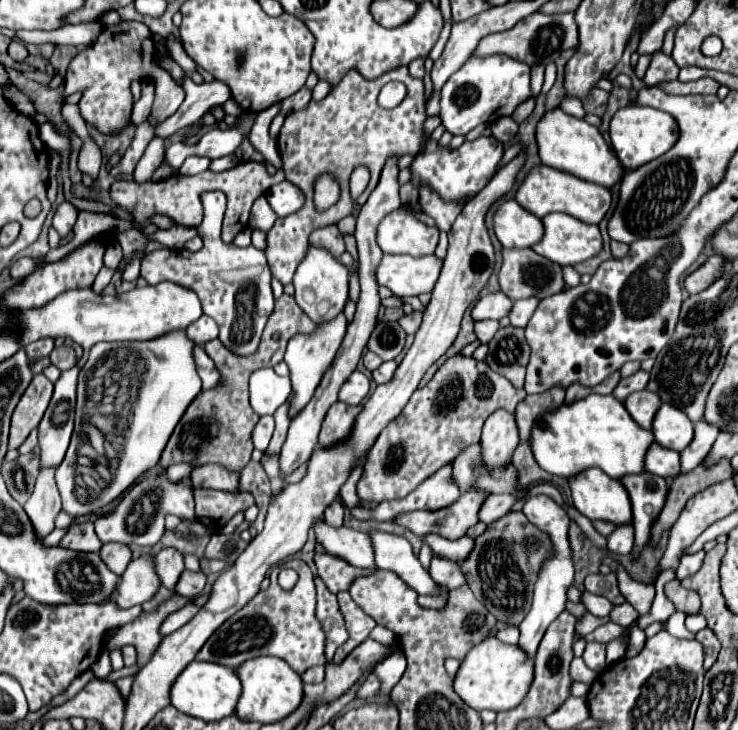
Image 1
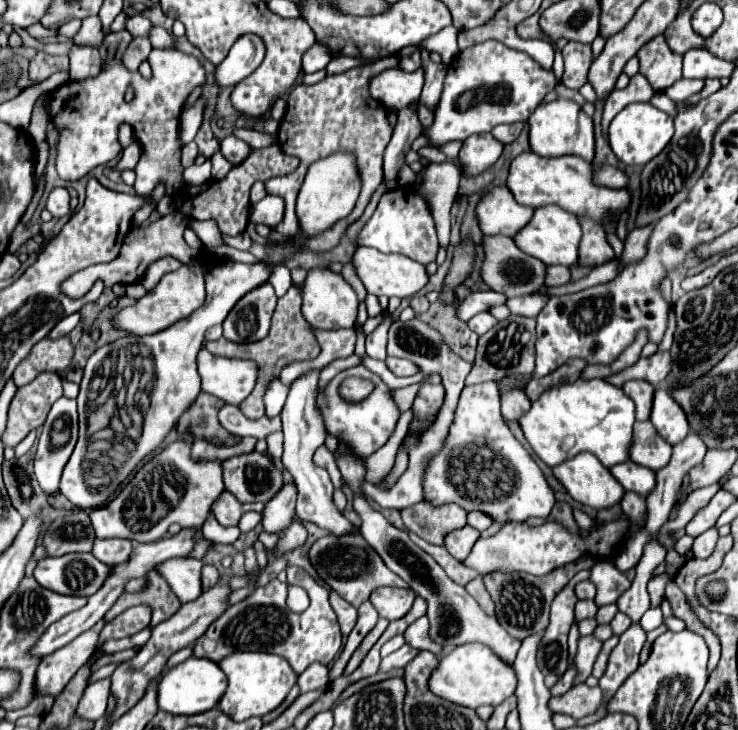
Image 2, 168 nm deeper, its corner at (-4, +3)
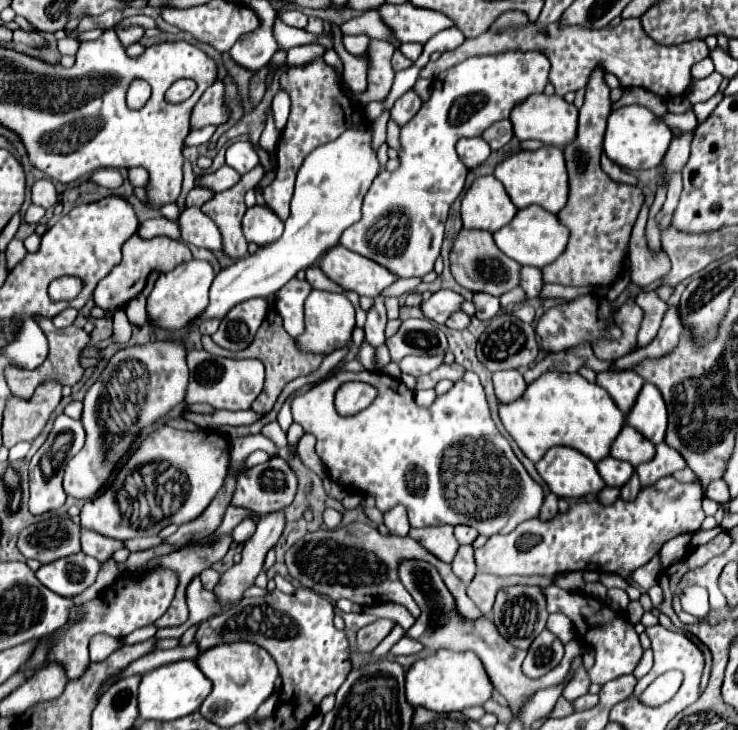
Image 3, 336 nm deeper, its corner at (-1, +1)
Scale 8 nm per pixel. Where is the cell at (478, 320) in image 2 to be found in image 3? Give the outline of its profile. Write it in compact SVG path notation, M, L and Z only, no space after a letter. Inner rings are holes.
M455 311L455 315L451 315L451 317L445 321L445 325L447 325L449 329L465 329L465 327L469 325L469 315L465 315L465 313L461 313L461 311Z

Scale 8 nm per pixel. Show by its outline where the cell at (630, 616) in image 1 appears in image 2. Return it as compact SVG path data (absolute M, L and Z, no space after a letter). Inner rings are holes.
M618 613L614 619L612 619L612 623L610 623L610 627L612 627L612 631L614 631L614 635L622 635L628 627L630 627L630 619L628 619L628 615L624 615L624 613Z

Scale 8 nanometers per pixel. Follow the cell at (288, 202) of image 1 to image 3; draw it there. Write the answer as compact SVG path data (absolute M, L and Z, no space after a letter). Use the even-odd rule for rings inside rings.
M255 205L247 209L243 217L243 235L249 243L255 245L269 245L277 241L283 233L283 221L269 209Z

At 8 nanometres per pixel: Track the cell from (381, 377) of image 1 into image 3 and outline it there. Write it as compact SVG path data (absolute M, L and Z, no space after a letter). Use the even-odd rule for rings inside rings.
M405 357L399 361L399 367L403 373L409 373L413 377L419 377L423 373L431 373L433 369L437 369L443 363L443 359L437 357Z

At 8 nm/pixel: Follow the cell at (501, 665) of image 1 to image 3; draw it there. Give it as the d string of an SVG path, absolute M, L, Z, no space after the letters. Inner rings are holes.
M435 651L429 657L423 657L411 665L407 671L407 703L411 707L425 707L437 713L463 711L465 707L483 705L491 699L493 685L483 669L481 659L475 653L455 653L455 651Z

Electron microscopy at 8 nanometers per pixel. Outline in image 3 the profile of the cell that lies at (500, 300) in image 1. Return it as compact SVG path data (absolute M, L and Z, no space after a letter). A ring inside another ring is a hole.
M437 291L431 295L431 299L421 301L419 309L423 313L423 317L443 325L447 321L447 317L459 309L459 305L463 303L463 297L455 291Z

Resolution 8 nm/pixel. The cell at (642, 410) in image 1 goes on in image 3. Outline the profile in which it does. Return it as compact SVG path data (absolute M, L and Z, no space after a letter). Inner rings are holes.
M603 371L603 373L597 373L597 385L601 385L611 395L615 405L623 413L627 413L633 407L633 401L637 399L643 383L645 381L635 371Z

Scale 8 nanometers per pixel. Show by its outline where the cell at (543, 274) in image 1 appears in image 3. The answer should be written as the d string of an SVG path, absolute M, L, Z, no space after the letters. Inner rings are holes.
M461 229L459 235L453 241L453 249L449 255L451 261L451 275L455 281L469 289L469 291L483 291L489 295L503 295L505 291L513 289L519 285L519 269L521 265L509 259L505 253L497 251L493 243L493 235L489 231L479 231L479 229Z

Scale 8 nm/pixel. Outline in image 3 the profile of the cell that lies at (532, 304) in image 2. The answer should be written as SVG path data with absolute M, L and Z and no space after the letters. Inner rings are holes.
M473 293L473 305L475 317L481 321L487 321L499 313L499 299L491 297L489 293Z

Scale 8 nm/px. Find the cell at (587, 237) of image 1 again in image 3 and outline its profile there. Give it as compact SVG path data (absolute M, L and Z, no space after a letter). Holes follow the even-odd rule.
M525 207L517 211L517 215L511 219L509 225L501 227L501 231L495 231L493 239L497 247L513 261L531 267L545 267L565 251L569 231L559 223L557 215L549 215L549 211L541 211L541 207Z

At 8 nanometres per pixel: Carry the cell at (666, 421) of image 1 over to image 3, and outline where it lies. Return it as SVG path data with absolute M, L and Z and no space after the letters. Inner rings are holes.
M645 383L633 403L633 409L625 413L625 423L641 431L651 443L661 443L667 429L667 407L657 387Z

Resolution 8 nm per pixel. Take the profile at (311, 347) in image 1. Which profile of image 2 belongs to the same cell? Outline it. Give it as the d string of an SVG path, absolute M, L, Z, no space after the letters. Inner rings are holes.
M310 369L302 373L298 379L292 381L288 399L284 403L284 409L280 413L282 417L282 431L284 431L284 455L282 455L282 465L290 471L294 477L294 483L298 487L298 501L296 501L296 515L302 521L310 521L322 529L326 529L334 537L342 537L348 533L358 533L358 527L352 525L332 503L332 481L328 477L326 469L320 469L312 463L314 451L324 443L326 429L324 421L320 421L320 409L316 405L318 397L318 379L320 379L320 369Z

